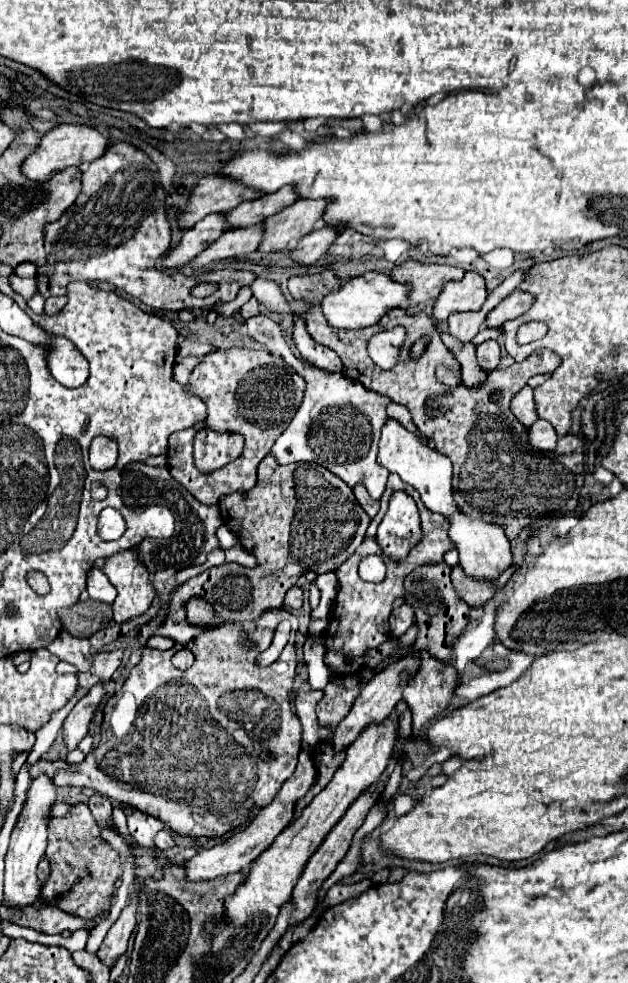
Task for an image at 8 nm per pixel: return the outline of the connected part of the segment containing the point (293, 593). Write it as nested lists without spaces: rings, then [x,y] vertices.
[[[293,586],[284,598],[284,606],[287,606],[289,610],[299,610],[303,606],[303,588],[297,588]]]

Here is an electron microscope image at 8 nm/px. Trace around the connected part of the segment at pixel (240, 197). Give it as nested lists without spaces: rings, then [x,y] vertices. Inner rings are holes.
[[[223,174],[205,176],[193,188],[191,200],[189,200],[183,216],[179,216],[179,228],[187,230],[187,228],[195,226],[199,220],[203,220],[207,214],[229,212],[235,206],[239,206],[241,202],[255,200],[259,196],[261,196],[259,190],[253,190],[229,176],[223,176]]]

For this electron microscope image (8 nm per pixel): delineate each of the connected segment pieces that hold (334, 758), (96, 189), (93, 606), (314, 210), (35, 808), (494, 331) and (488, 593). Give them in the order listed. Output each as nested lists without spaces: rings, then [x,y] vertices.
[[[331,736],[329,740],[323,740],[315,746],[313,758],[315,758],[315,768],[317,768],[317,782],[309,788],[309,792],[303,798],[299,798],[295,802],[295,818],[303,812],[305,806],[309,806],[309,802],[315,798],[315,794],[325,788],[325,784],[331,780],[335,768],[341,766],[341,762],[345,758],[345,752],[335,752],[333,736]]]
[[[115,140],[103,158],[85,168],[83,188],[75,204],[55,224],[47,226],[47,264],[37,268],[37,286],[43,298],[63,296],[67,284],[75,280],[99,280],[125,290],[149,308],[179,312],[231,302],[241,286],[255,280],[255,274],[247,270],[211,270],[207,282],[219,284],[217,294],[207,300],[193,300],[189,290],[197,284],[197,278],[157,268],[159,260],[171,250],[165,190],[157,164],[125,140]]]
[[[99,600],[77,602],[73,608],[63,610],[63,628],[77,638],[89,638],[111,618],[111,604]]]
[[[297,200],[283,212],[265,220],[265,236],[259,244],[259,250],[273,252],[295,246],[303,236],[315,230],[327,208],[327,200]]]
[[[39,774],[31,780],[27,790],[27,800],[23,804],[21,816],[13,828],[9,850],[5,854],[5,900],[11,906],[27,906],[39,894],[39,880],[37,880],[37,864],[45,856],[47,848],[47,828],[51,820],[51,810],[57,800],[57,786],[47,774]]]
[[[483,326],[483,328],[479,330],[479,334],[471,340],[471,344],[477,346],[479,342],[485,342],[485,340],[497,340],[501,334],[503,334],[501,328],[487,328],[487,326]]]
[[[455,566],[451,572],[451,582],[463,602],[467,602],[471,608],[481,608],[487,600],[491,600],[507,584],[507,580],[515,574],[515,570],[517,570],[517,566],[511,566],[511,568],[507,568],[507,572],[503,572],[499,576],[499,580],[495,580],[491,584],[483,584],[483,580],[471,580],[469,576],[463,576],[463,570],[459,566]]]

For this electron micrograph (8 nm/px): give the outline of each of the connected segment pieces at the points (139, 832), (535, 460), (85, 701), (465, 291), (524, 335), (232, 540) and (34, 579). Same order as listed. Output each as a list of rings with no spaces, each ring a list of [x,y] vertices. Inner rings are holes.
[[[135,810],[135,812],[129,812],[127,824],[129,824],[129,830],[131,830],[133,838],[137,840],[137,844],[155,852],[157,846],[155,846],[153,838],[163,828],[163,822],[159,822],[157,818],[153,818],[149,814],[143,814],[143,812]]]
[[[321,270],[319,274],[291,276],[289,278],[289,292],[293,294],[293,298],[307,304],[305,322],[307,322],[309,334],[315,338],[315,342],[319,342],[323,346],[329,346],[333,352],[337,352],[337,356],[343,362],[343,374],[345,376],[359,380],[369,390],[375,390],[375,392],[379,392],[383,396],[389,396],[397,404],[403,404],[411,412],[413,422],[419,428],[419,432],[423,432],[427,438],[431,438],[435,448],[451,458],[451,462],[453,462],[453,498],[455,498],[455,504],[459,504],[457,508],[465,508],[461,512],[465,512],[471,518],[479,518],[479,520],[495,522],[495,524],[503,526],[507,538],[515,540],[521,534],[521,530],[531,526],[535,520],[541,520],[541,518],[551,520],[551,518],[559,516],[561,514],[561,502],[563,502],[563,512],[575,512],[577,510],[579,494],[581,494],[581,488],[583,488],[583,482],[585,482],[585,464],[583,464],[583,460],[585,460],[585,444],[587,444],[585,436],[581,436],[581,434],[579,436],[565,434],[565,436],[561,436],[559,446],[555,450],[551,450],[551,452],[533,450],[529,446],[529,442],[527,442],[527,428],[523,424],[519,424],[519,420],[509,410],[511,398],[527,384],[527,380],[531,376],[535,376],[535,374],[551,374],[559,366],[559,358],[553,356],[553,352],[543,350],[539,354],[531,354],[523,362],[515,362],[509,368],[489,370],[489,372],[485,372],[485,382],[481,382],[479,386],[469,388],[469,386],[465,386],[461,382],[461,364],[453,360],[451,352],[445,348],[445,344],[443,344],[435,324],[433,324],[433,320],[425,312],[421,312],[421,310],[407,314],[403,308],[395,308],[395,310],[387,312],[387,316],[383,316],[381,324],[375,324],[375,326],[365,328],[365,330],[339,330],[339,328],[329,326],[327,318],[321,312],[321,300],[315,298],[315,296],[331,294],[331,292],[339,290],[351,278],[339,278],[339,276],[335,276],[333,270],[327,270],[327,278],[323,278],[323,276],[325,274]],[[395,326],[405,326],[407,328],[407,340],[405,340],[405,346],[401,350],[399,364],[393,370],[381,370],[369,358],[367,342],[369,342],[369,338],[373,334],[377,334],[381,330],[395,328]],[[419,338],[427,338],[427,348],[425,348],[425,352],[419,358],[413,358],[411,356],[411,346]],[[437,366],[447,366],[447,370],[457,372],[459,384],[455,388],[451,388],[451,386],[445,386],[443,382],[439,382],[437,374],[435,374]]]
[[[97,682],[93,688],[89,688],[89,692],[69,712],[69,716],[63,722],[63,734],[65,734],[67,750],[75,750],[77,744],[87,736],[89,724],[95,716],[95,710],[103,704],[103,700],[105,700],[103,682]]]
[[[465,272],[465,276],[457,282],[447,282],[443,286],[443,292],[437,298],[437,304],[433,306],[433,320],[441,322],[447,320],[453,312],[467,312],[467,310],[479,310],[487,300],[487,288],[485,278],[477,272]]]
[[[527,322],[517,330],[517,342],[529,344],[541,340],[545,334],[547,334],[547,326],[543,322]]]
[[[221,524],[219,528],[217,528],[217,538],[219,538],[219,546],[223,548],[223,550],[227,550],[227,548],[235,548],[235,546],[241,546],[241,542],[239,542],[239,538],[225,526],[225,524]]]
[[[31,571],[28,575],[27,582],[40,596],[44,596],[50,590],[46,576],[39,571]]]

